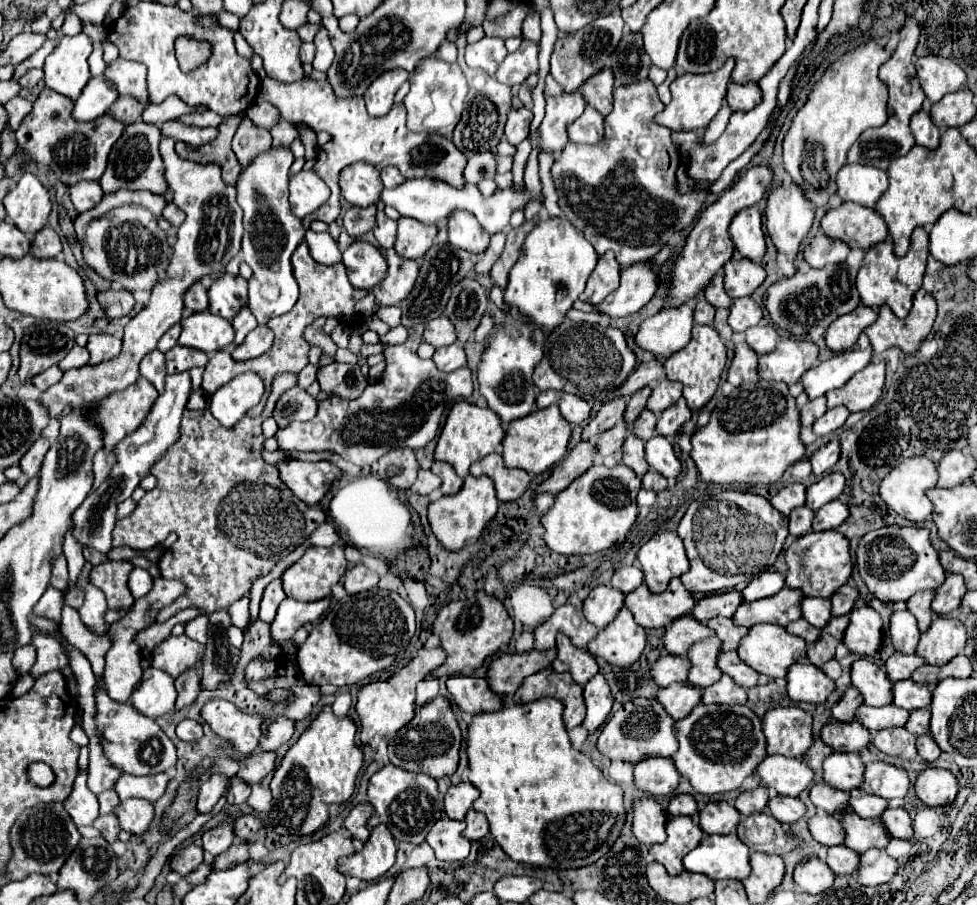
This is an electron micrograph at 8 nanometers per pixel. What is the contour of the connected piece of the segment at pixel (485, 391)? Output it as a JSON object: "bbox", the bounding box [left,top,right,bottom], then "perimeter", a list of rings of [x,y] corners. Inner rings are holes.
{"bbox":[479,322,543,426],"perimeter":[[[505,322],[483,352],[479,364],[479,392],[487,400],[489,408],[501,418],[503,426],[527,416],[535,406],[535,384],[531,374],[535,364],[541,360],[541,346],[543,336],[537,336],[535,344],[531,344],[531,336],[527,336],[517,322]]]}

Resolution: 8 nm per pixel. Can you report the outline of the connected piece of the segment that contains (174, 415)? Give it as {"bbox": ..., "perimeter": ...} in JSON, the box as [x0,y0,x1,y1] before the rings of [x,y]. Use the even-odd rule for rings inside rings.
{"bbox":[73,372,191,552],"perimeter":[[[189,372],[169,374],[165,378],[165,392],[153,404],[147,420],[141,424],[139,430],[135,430],[131,436],[127,436],[115,450],[117,464],[111,470],[111,476],[95,492],[91,492],[87,496],[87,500],[73,512],[73,522],[75,522],[73,534],[83,546],[91,546],[99,552],[107,552],[111,548],[111,530],[117,520],[115,518],[117,504],[131,496],[131,492],[141,482],[141,478],[149,474],[151,464],[155,464],[155,460],[159,460],[159,456],[163,456],[163,452],[179,438],[179,422],[181,422],[181,414],[187,406],[189,394],[191,394]]]}

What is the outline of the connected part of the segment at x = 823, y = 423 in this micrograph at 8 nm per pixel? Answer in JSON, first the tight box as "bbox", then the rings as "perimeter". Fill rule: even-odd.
{"bbox":[813,406,849,436],"perimeter":[[[837,406],[837,408],[833,408],[833,410],[827,410],[819,420],[815,420],[813,432],[815,432],[817,436],[829,434],[829,432],[841,428],[841,426],[845,424],[847,416],[849,416],[849,410],[843,408],[843,406]]]}

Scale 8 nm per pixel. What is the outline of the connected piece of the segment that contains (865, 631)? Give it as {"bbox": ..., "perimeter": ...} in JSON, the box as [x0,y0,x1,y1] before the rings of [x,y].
{"bbox":[843,606,883,656],"perimeter":[[[871,606],[853,608],[843,644],[857,656],[875,656],[883,642],[883,620]]]}

